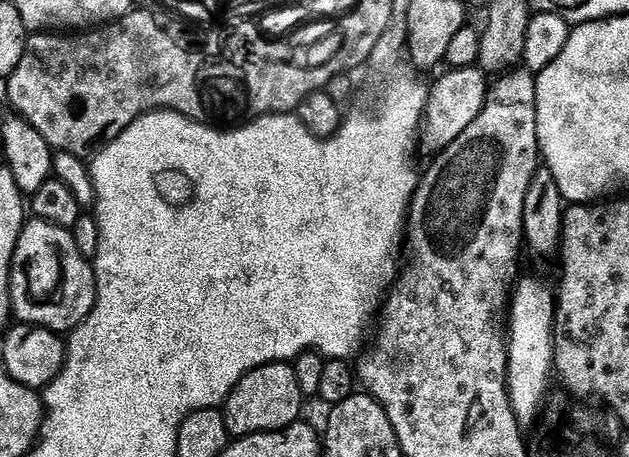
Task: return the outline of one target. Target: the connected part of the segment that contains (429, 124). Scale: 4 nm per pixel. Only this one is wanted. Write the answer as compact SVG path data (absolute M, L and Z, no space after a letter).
M479 67L449 68L447 72L436 82L431 82L428 102L424 104L422 132L418 137L419 144L423 148L425 145L432 155L450 147L450 143L454 143L454 139L458 139L458 135L462 135L462 131L466 131L470 123L474 123L474 119L478 119L490 88L485 71Z

